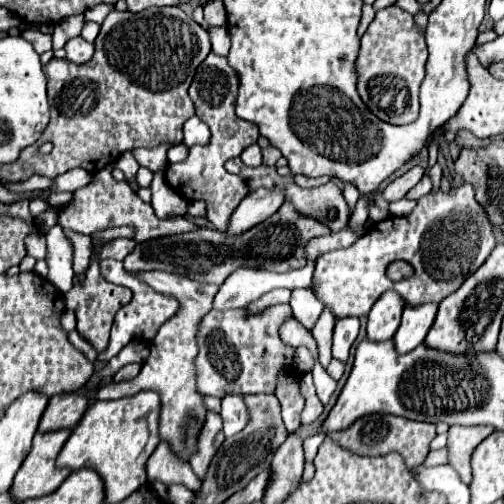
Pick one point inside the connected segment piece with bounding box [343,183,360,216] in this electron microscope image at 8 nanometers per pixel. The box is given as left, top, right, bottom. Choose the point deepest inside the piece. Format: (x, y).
(350, 192)

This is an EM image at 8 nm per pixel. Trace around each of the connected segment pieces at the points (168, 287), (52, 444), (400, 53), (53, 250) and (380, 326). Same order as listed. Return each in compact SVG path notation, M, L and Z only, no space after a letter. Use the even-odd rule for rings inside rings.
M136 271L134 275L142 283L148 283L154 291L176 297L176 301L180 303L180 315L174 315L172 319L168 319L168 323L164 323L164 327L160 327L142 371L130 381L108 383L106 387L100 387L98 399L120 399L120 397L138 395L140 391L156 391L160 395L160 439L168 439L172 449L180 457L188 459L190 453L194 451L196 435L204 425L204 403L196 389L196 375L192 365L192 359L198 353L194 335L196 335L198 321L212 309L212 299L218 287L198 283L166 271Z
M52 431L38 433L32 441L32 449L18 469L14 483L10 487L10 495L16 503L22 503L30 497L42 497L60 487L60 483L68 477L68 469L56 469L54 461L62 445L66 443L70 431Z
M396 5L376 13L374 21L360 39L360 53L356 59L358 95L366 107L392 125L408 125L416 121L420 111L420 85L426 77L426 41L424 33L416 29L414 17Z
M58 225L46 233L46 245L48 254L45 261L49 268L47 280L64 294L73 287L72 243Z
M386 291L368 313L368 339L370 341L388 341L394 337L400 317L402 317L404 301L398 293Z

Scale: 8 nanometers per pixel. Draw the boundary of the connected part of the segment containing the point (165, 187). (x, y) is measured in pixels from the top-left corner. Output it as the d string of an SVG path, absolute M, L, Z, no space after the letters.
M166 165L154 173L150 191L152 191L152 207L156 215L168 217L168 215L186 215L186 199L178 191L170 191L170 185L166 183Z

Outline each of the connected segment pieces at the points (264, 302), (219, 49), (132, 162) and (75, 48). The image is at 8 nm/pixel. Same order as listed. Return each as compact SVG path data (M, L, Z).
M274 289L274 291L270 291L270 293L262 295L262 297L260 297L256 303L248 305L246 309L248 309L248 311L252 311L252 313L256 313L256 311L262 311L264 307L268 307L268 305L286 303L288 299L290 299L290 295L288 295L288 289Z
M208 27L208 35L212 41L212 51L218 55L228 55L230 51L230 39L228 39L228 29L222 27Z
M124 153L124 155L120 155L120 159L114 163L114 167L118 167L122 173L124 173L124 177L126 177L126 181L130 181L134 175L136 175L138 171L138 161L132 157L132 153Z
M82 37L70 39L64 45L64 49L66 49L66 59L72 61L72 63L78 63L78 65L90 61L92 59L92 53L94 53L94 45L88 43L88 41L84 41Z

